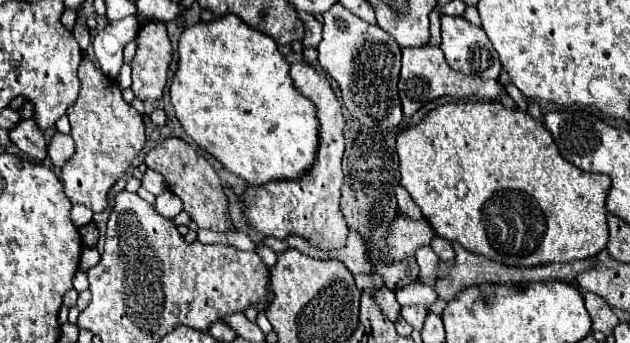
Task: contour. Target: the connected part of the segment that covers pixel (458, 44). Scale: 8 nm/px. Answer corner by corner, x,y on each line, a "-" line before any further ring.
444,16
442,18
442,44
440,44
440,48
446,56
448,66
454,68
456,72
480,76
484,80
498,78
498,74
500,74
498,52
494,52
490,38
486,36
486,32
482,32
482,28
470,24
466,18
458,18
458,16

